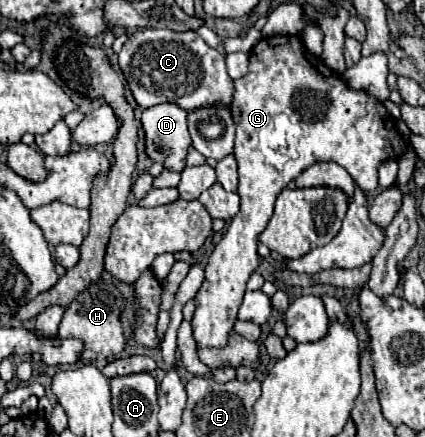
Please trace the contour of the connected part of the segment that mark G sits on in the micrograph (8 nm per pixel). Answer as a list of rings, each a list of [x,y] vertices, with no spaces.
[[[273,35],[263,37],[255,43],[249,53],[249,71],[233,83],[231,113],[237,127],[235,135],[235,157],[239,163],[239,197],[241,211],[233,217],[227,233],[221,237],[213,249],[209,263],[205,267],[205,281],[195,295],[195,315],[193,315],[193,337],[199,347],[223,347],[227,343],[229,331],[237,321],[237,311],[243,301],[243,293],[251,273],[259,265],[257,237],[267,227],[277,193],[287,187],[301,171],[305,171],[315,161],[335,161],[347,169],[347,173],[357,181],[363,191],[375,191],[379,163],[391,157],[401,157],[405,145],[395,131],[395,119],[385,111],[383,103],[365,91],[351,89],[343,77],[331,71],[319,57],[311,55],[299,35]]]

